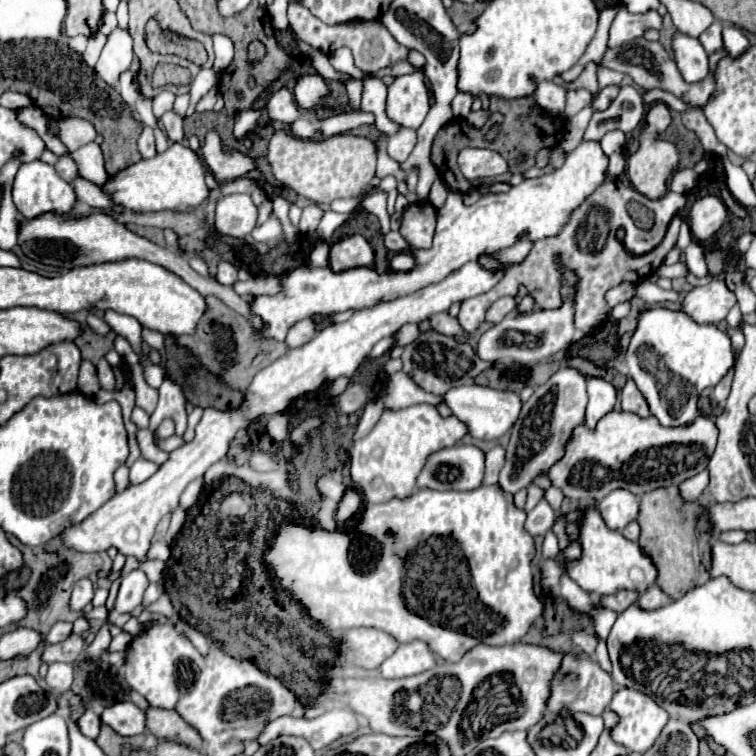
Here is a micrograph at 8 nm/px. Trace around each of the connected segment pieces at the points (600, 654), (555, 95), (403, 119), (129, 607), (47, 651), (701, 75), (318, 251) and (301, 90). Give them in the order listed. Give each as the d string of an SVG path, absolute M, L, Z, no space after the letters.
M596 635L598 645L595 651L595 659L598 661L600 666L607 671L609 674L612 673L612 665L609 659L606 643Z
M534 80L534 84L536 84L534 100L538 102L538 106L542 106L552 116L562 114L564 112L566 90L552 80Z
M422 72L398 76L392 86L388 86L388 100L386 100L386 116L408 128L418 128L426 112L430 108L430 102L426 98L426 84Z
M132 570L120 582L118 598L114 604L116 612L132 612L138 604L142 604L142 594L148 588L148 578L142 570Z
M70 634L64 642L58 642L58 644L52 644L52 646L46 646L44 648L44 662L46 664L52 664L52 662L66 662L66 664L74 664L80 656L84 648L84 638L78 636L78 634Z
M678 32L674 36L672 48L676 54L678 70L686 82L700 82L708 76L708 54L700 46L698 38L690 38Z
M319 241L310 252L310 262L316 268L326 268L328 266L328 250L330 246L326 242Z
M318 74L302 76L302 78L296 82L296 88L294 88L296 106L298 106L300 110L312 110L312 108L322 106L330 94L332 94L332 92L330 92L328 84L326 84L324 78L318 76Z

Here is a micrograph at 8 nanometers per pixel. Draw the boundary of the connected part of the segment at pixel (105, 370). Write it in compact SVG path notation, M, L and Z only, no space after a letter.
M102 358L98 364L98 378L100 378L102 390L114 390L116 388L116 376L114 376L112 366L106 362L106 358Z

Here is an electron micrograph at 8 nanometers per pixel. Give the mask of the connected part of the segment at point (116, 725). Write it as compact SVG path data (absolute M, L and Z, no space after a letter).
M124 700L104 708L104 712L100 714L100 720L120 736L136 736L144 732L146 716L136 704L132 704L130 700Z

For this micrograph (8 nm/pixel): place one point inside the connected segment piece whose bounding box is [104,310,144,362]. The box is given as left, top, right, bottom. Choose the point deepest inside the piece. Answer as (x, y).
(126, 326)

